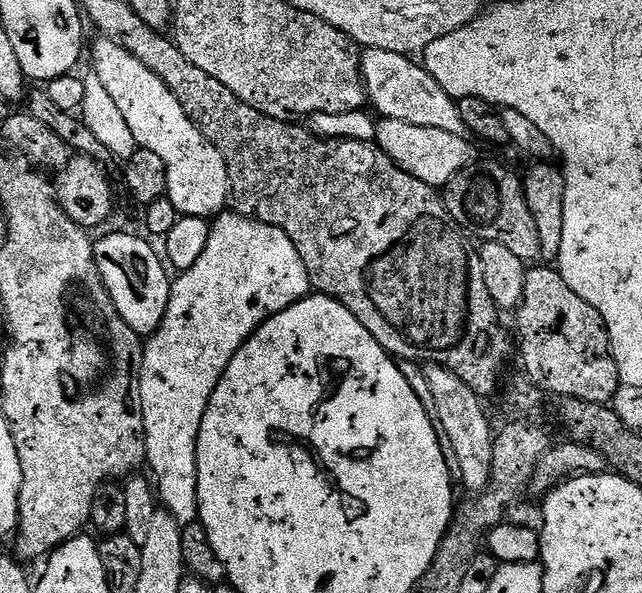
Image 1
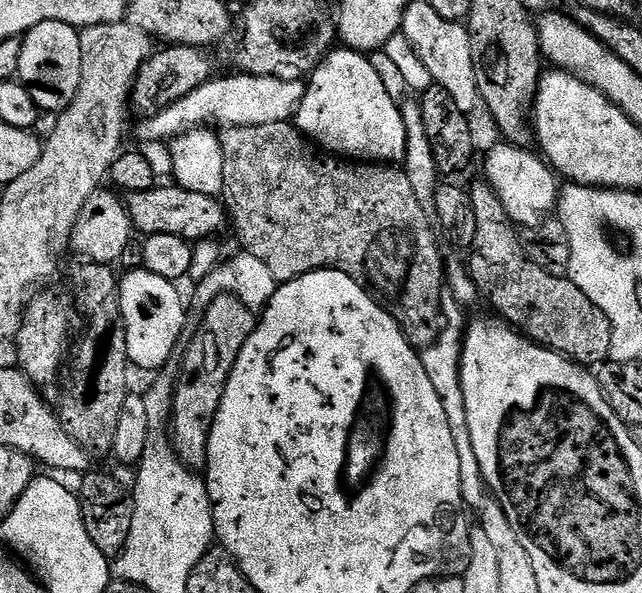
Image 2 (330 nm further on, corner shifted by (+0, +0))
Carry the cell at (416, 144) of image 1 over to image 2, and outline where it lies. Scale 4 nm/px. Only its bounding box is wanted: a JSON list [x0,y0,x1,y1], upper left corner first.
[483,142,561,228]

